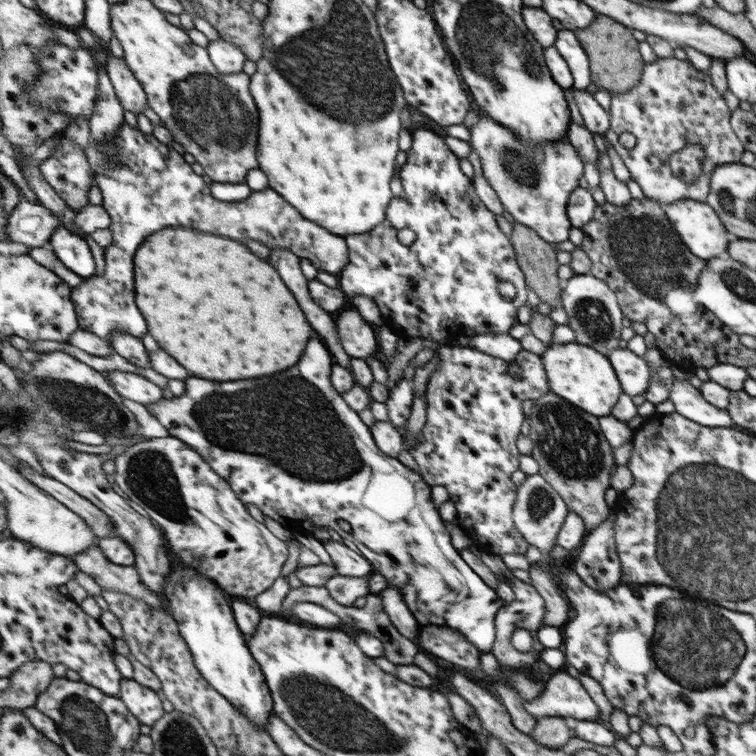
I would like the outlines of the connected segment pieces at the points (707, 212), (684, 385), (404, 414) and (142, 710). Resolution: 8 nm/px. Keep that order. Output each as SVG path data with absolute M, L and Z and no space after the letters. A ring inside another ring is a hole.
M682 199L680 202L663 204L662 208L665 208L692 254L707 262L728 255L727 228L711 205Z
M675 376L667 380L670 389L668 398L673 402L675 411L690 420L710 428L734 428L736 422L726 409L719 409L717 405L710 404L704 394L696 389L688 380L679 380Z
M402 376L385 400L389 421L394 426L406 428L415 398L416 396L412 396L412 384Z
M124 678L121 691L121 697L143 724L153 727L166 716L164 697L160 692L147 687L134 678Z

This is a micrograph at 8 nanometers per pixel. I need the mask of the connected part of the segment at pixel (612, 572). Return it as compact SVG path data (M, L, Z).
M606 519L596 530L590 532L583 540L580 546L580 552L574 562L568 562L572 569L589 585L590 588L597 590L606 590L620 583L622 574L622 564L618 556L614 543L614 519Z

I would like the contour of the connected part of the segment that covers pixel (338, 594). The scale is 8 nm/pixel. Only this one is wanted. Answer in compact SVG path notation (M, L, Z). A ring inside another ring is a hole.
M332 576L332 578L326 581L325 587L337 604L342 604L344 607L353 607L356 598L370 594L368 580L369 576L358 578L352 576Z

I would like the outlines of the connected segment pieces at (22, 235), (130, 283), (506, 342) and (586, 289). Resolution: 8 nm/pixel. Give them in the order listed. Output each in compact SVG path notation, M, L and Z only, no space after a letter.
M24 200L10 215L8 238L10 242L42 248L51 242L53 234L60 226L63 226L60 218L54 216L50 208Z
M125 122L122 126L121 132L119 132L116 139L114 139L114 144L120 148L120 161L118 161L118 163L108 163L110 157L108 157L108 155L104 155L104 151L102 151L96 143L90 142L88 147L85 148L90 162L93 165L94 172L95 174L98 174L96 184L102 190L104 196L103 205L108 209L108 211L110 211L110 214L114 219L114 224L111 226L114 235L114 244L106 249L107 271L103 276L95 275L94 277L90 277L82 286L75 287L73 289L73 299L77 303L77 311L80 313L81 328L86 328L86 330L98 334L98 336L110 341L110 343L112 343L112 339L114 339L114 335L116 335L118 331L122 331L122 333L130 333L140 338L148 332L148 322L146 322L146 318L144 318L142 310L140 310L140 308L138 308L138 304L136 304L136 282L134 282L134 280L136 280L136 266L134 266L134 256L138 254L140 246L148 240L148 236L152 236L152 234L156 234L156 232L160 232L160 230L164 230L164 228L172 228L172 226L188 226L188 228L196 228L196 230L202 230L202 232L214 232L214 234L220 234L220 236L230 236L232 240L242 240L242 242L258 240L258 242L262 242L262 244L264 244L264 246L268 246L268 248L286 248L286 250L291 250L292 254L296 254L296 256L299 256L300 258L310 258L310 262L318 268L318 271L321 270L333 275L344 271L344 269L349 265L349 250L345 237L332 234L332 232L327 231L326 228L306 219L306 217L303 217L301 212L297 208L294 208L294 205L291 205L287 200L282 200L282 196L280 196L278 192L274 192L274 190L270 190L270 188L268 188L268 190L254 191L252 196L250 196L250 198L246 201L222 201L213 195L212 184L204 182L201 170L194 163L186 161L184 154L178 152L173 145L162 142L155 135L142 132L140 128L134 128L134 126L132 126L132 124L128 124L128 122Z
M508 333L476 334L470 337L468 346L506 362L514 361L516 354L522 349L521 342Z
M574 274L566 282L565 291L562 292L563 307L568 314L568 327L574 330L576 343L585 344L597 349L598 352L608 353L616 348L625 346L622 340L622 332L626 332L626 326L631 320L626 318L618 295L605 281L588 274Z

